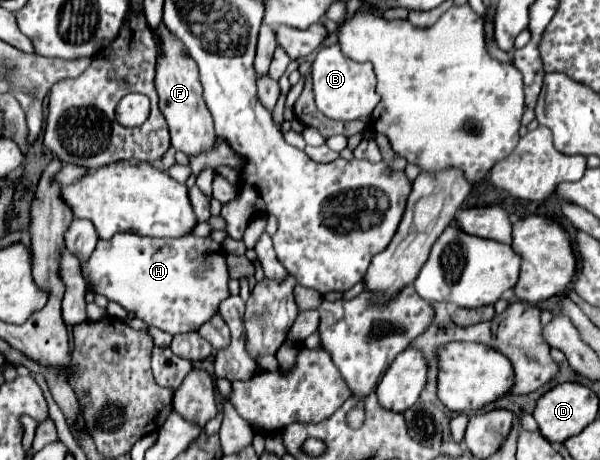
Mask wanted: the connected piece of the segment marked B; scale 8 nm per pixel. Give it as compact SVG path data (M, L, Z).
M337 45L319 49L313 63L313 93L317 109L337 121L353 121L359 117L369 117L371 111L379 103L379 95L375 91L375 71L371 63L357 63L341 55Z

